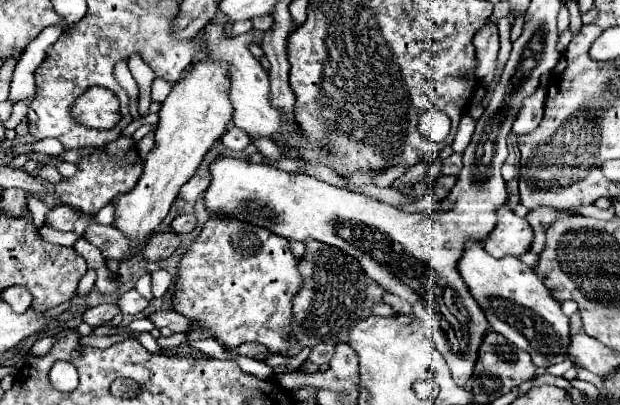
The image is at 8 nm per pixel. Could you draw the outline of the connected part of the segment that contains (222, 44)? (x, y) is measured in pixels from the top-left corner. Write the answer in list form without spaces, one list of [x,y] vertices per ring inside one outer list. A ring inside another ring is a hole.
[[[210,22],[204,28],[202,34],[202,42],[204,42],[204,52],[206,58],[210,60],[218,60],[218,62],[228,62],[230,70],[228,76],[232,78],[232,90],[230,90],[230,98],[232,98],[232,106],[234,106],[234,126],[242,128],[248,136],[272,136],[280,132],[280,124],[282,124],[282,114],[270,106],[270,84],[268,84],[268,74],[264,72],[262,64],[252,56],[249,50],[251,44],[262,45],[265,31],[250,30],[242,34],[242,36],[234,36],[228,38],[224,36],[224,26]]]

